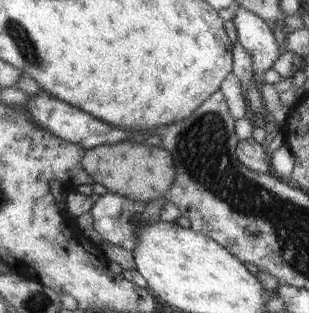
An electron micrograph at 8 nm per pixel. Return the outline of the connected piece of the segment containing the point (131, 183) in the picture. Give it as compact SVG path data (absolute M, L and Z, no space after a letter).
M123 141L86 149L81 163L94 181L104 185L108 191L137 201L150 202L165 197L176 177L176 167L169 151L147 143Z

